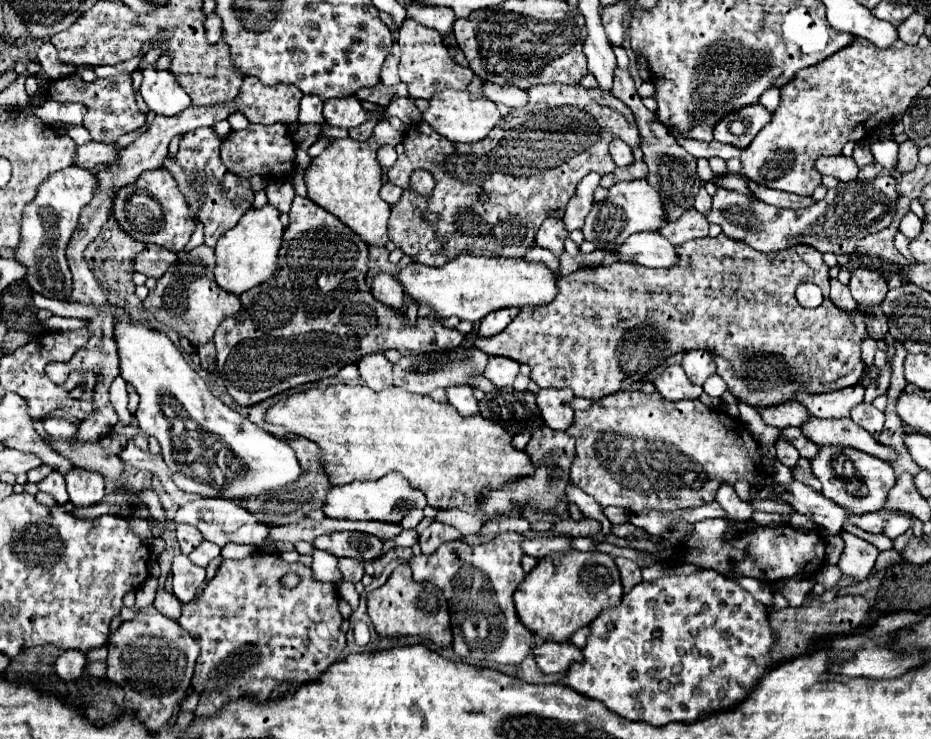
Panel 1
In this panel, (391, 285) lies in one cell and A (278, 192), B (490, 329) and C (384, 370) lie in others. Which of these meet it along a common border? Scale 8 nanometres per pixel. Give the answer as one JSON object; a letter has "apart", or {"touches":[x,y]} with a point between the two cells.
{"A":"apart","B":"apart","C":"apart"}

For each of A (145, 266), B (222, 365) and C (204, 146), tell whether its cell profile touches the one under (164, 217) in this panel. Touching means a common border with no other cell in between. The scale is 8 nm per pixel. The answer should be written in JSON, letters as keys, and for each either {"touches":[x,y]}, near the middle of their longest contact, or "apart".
{"A":{"touches":[161,246]},"B":"apart","C":{"touches":[180,191]}}

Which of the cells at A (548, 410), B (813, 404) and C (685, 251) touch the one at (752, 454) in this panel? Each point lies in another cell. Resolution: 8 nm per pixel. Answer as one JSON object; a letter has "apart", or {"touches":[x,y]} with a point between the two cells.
{"A":{"touches":[572,420]},"B":"apart","C":{"touches":[613,392]}}

